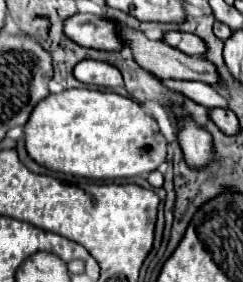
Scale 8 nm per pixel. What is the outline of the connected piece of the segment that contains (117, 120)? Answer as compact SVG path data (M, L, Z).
M65 90L51 94L25 124L29 156L53 170L89 180L113 180L149 174L167 158L167 140L157 122L131 98L101 90Z

